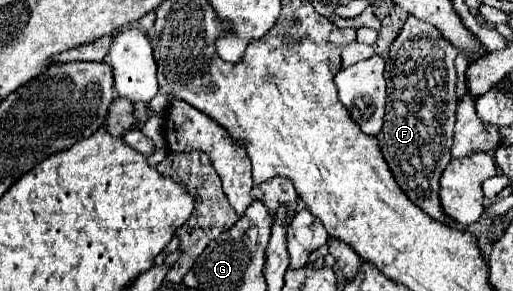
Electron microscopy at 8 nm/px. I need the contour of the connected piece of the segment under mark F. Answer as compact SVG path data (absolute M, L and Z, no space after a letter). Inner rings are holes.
M407 16L399 36L391 44L385 78L387 78L387 112L383 124L383 158L389 164L397 184L409 196L409 200L421 208L427 216L437 222L459 226L455 220L443 212L439 200L439 178L445 166L451 160L451 142L453 142L453 124L455 124L455 110L457 110L457 72L455 72L455 58L459 50L431 24Z

